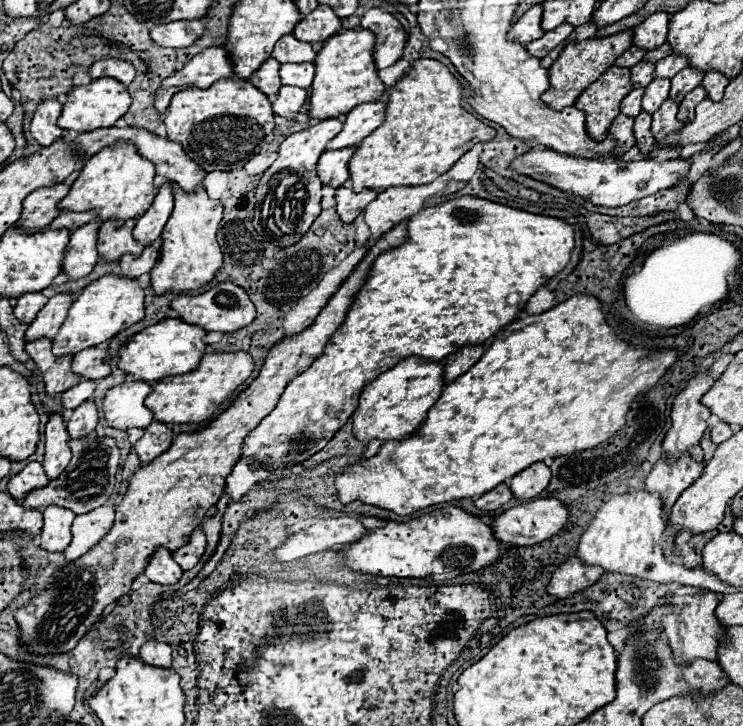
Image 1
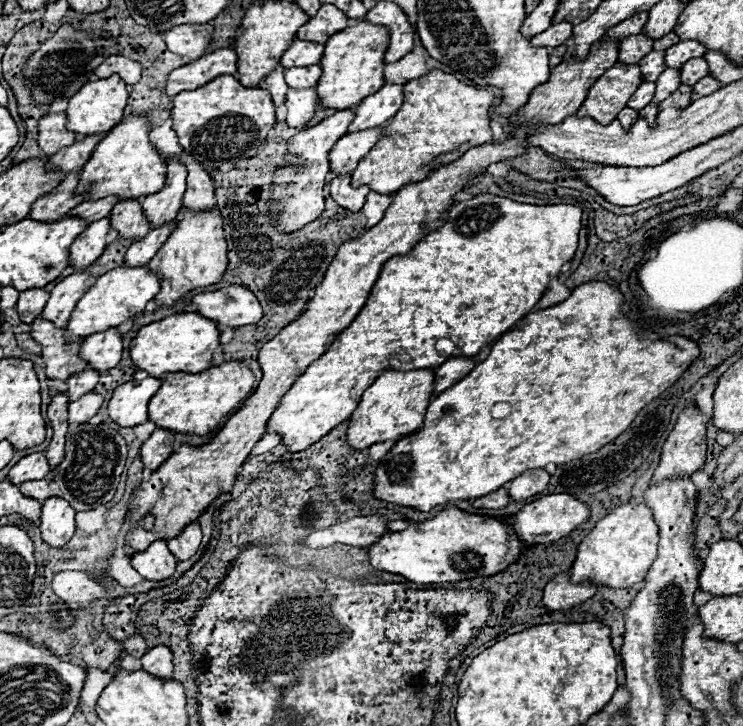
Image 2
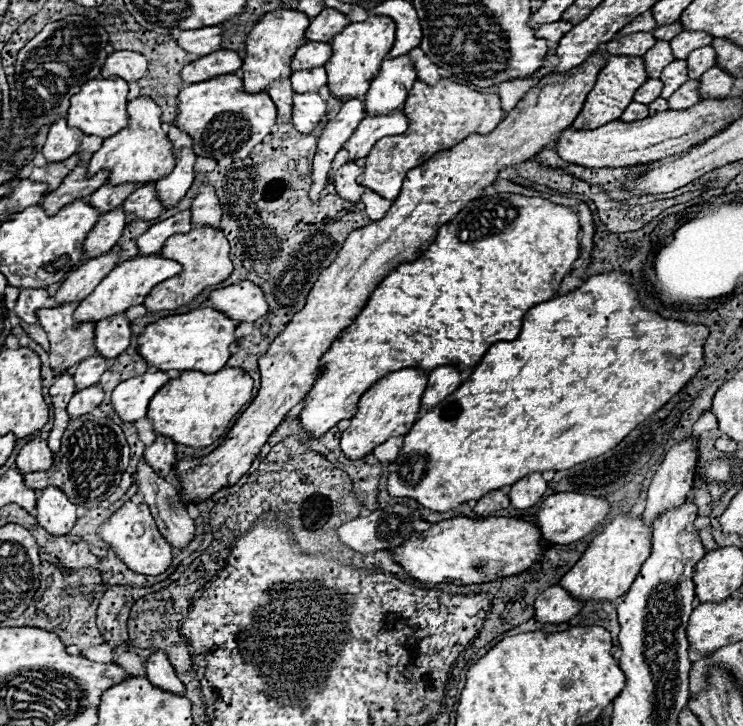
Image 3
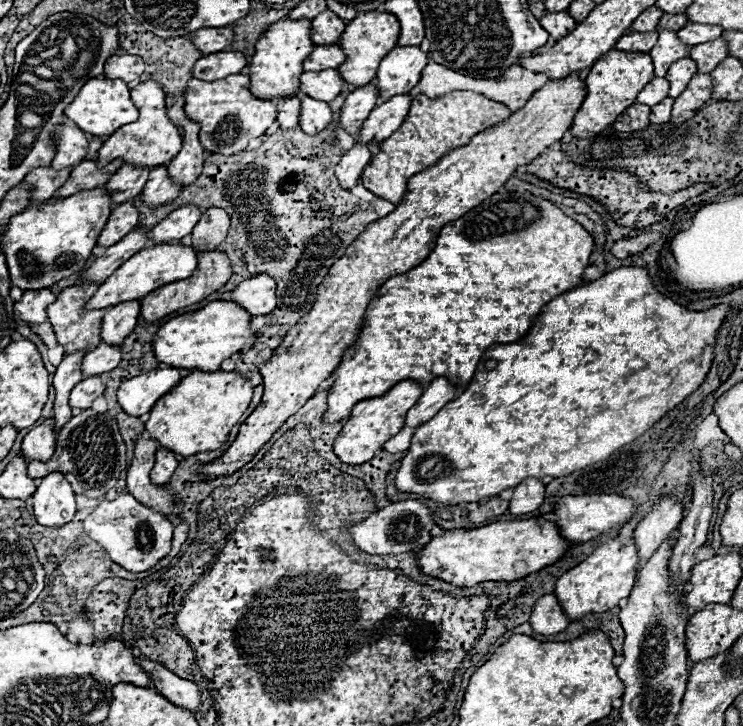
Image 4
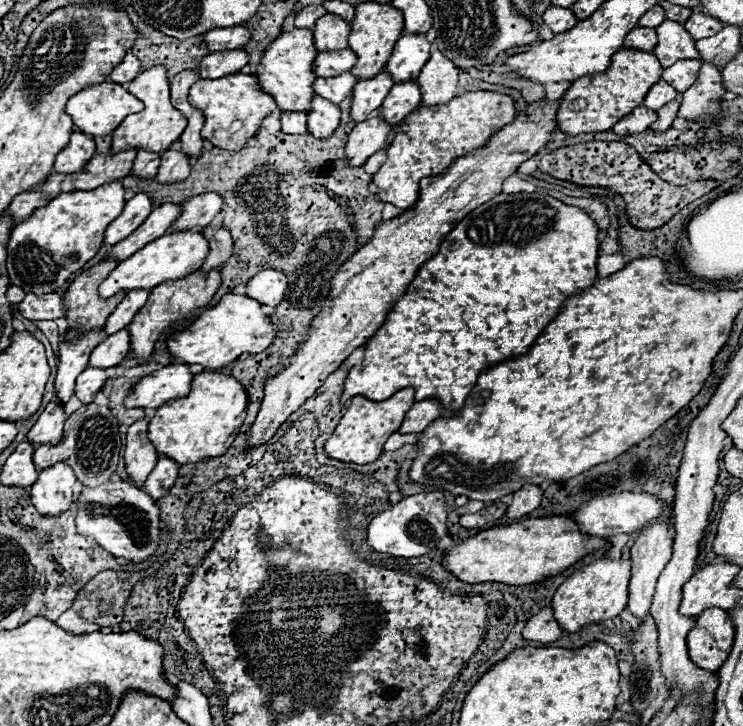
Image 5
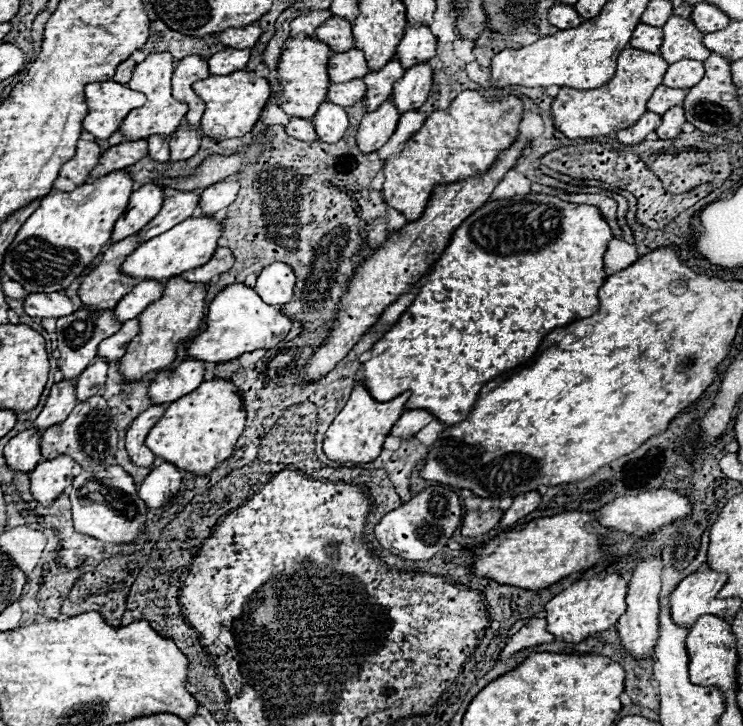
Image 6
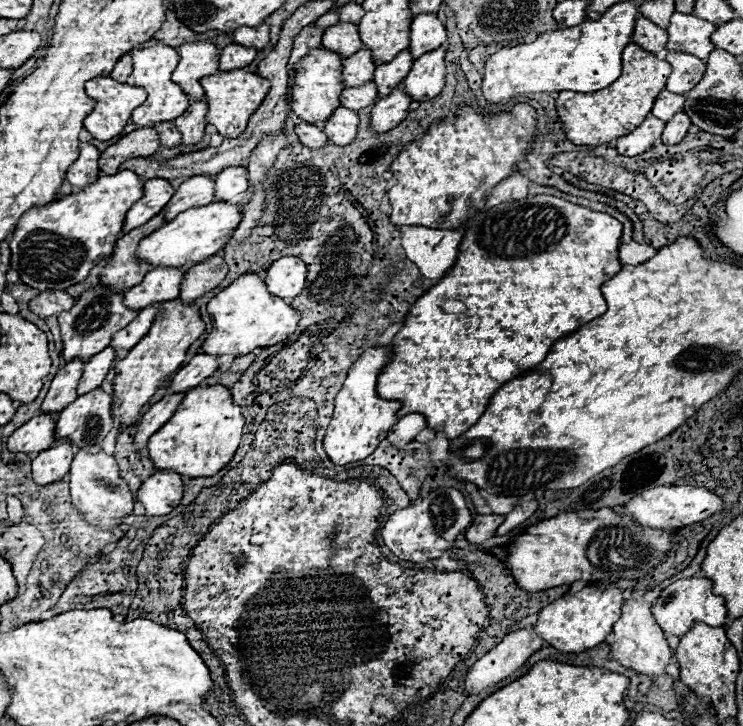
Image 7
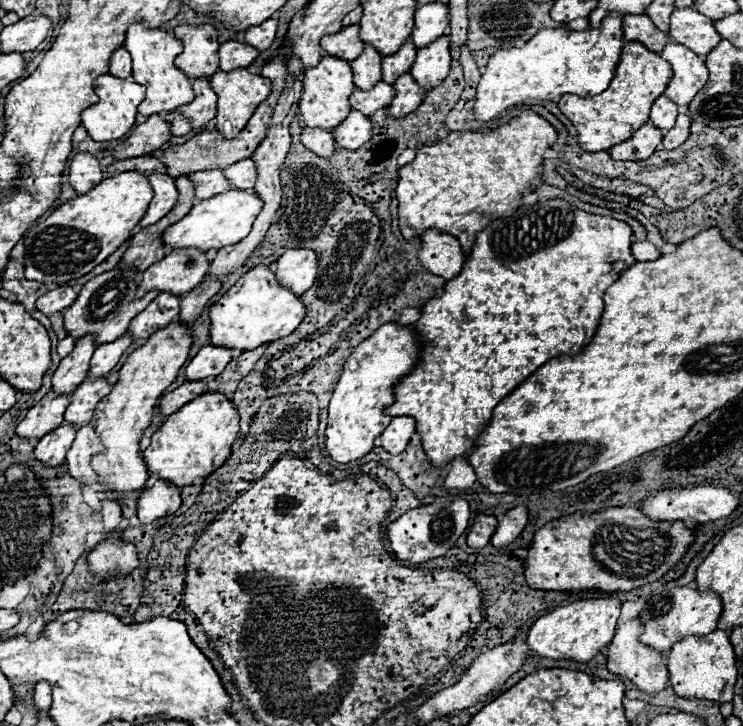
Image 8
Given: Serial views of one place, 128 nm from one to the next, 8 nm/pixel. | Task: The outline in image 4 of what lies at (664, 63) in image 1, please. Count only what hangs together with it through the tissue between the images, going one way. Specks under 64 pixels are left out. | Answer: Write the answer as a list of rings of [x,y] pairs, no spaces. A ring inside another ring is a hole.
[[[688,22],[680,32],[678,38],[682,40],[682,44],[686,46],[696,46],[696,44],[704,44],[704,42],[712,42],[718,40],[722,36],[722,28],[720,26],[710,26],[710,24],[692,24]]]

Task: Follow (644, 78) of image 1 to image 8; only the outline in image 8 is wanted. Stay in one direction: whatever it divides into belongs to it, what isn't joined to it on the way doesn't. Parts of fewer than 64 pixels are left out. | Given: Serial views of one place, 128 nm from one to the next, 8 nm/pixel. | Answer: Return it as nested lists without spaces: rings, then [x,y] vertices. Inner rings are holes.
[[[694,8],[674,10],[670,16],[670,36],[676,44],[688,46],[698,56],[710,54],[722,40],[714,28],[714,22]]]

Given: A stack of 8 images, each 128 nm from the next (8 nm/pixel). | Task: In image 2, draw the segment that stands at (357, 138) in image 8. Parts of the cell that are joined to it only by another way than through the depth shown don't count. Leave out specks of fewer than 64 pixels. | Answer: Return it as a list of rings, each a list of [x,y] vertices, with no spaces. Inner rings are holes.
[[[290,88],[286,94],[286,108],[288,108],[286,122],[288,122],[288,126],[304,130],[304,124],[314,116],[316,104],[318,104],[318,96],[312,88],[304,88],[304,90]]]

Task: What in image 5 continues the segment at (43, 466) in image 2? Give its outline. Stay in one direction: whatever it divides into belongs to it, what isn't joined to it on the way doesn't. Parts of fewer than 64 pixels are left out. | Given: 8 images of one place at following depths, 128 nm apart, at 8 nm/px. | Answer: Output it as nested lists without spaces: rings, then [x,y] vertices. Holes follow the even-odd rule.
[[[52,400],[46,410],[40,414],[38,422],[32,426],[32,430],[28,432],[26,440],[38,448],[38,446],[44,446],[44,444],[58,444],[60,442],[60,436],[62,436],[62,428],[64,428],[64,408],[58,400]]]

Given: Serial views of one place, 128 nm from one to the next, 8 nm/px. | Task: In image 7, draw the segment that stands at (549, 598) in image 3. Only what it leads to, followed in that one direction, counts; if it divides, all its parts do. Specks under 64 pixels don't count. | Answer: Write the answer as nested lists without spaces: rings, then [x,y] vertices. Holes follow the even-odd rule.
[[[534,626],[510,632],[494,650],[482,656],[466,676],[466,692],[478,694],[486,686],[504,680],[524,666],[524,662],[544,646]]]

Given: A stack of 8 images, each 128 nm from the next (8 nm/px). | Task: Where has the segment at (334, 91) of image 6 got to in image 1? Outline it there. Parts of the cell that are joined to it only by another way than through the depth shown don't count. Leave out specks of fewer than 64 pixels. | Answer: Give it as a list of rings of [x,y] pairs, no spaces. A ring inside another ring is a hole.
[[[314,62],[282,64],[280,66],[280,80],[286,86],[298,86],[298,88],[312,86],[312,80],[314,80]]]

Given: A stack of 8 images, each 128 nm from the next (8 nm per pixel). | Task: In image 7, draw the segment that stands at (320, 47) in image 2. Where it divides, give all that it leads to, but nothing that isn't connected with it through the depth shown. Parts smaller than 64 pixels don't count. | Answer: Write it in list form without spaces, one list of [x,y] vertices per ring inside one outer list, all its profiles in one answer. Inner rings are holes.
[[[358,50],[354,56],[342,60],[342,84],[344,86],[362,86],[372,80],[376,64],[368,50]]]

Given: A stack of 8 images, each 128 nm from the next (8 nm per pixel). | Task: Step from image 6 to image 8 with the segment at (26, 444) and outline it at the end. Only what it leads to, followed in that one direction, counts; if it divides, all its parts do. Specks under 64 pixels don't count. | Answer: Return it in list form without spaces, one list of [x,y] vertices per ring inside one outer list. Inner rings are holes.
[[[44,396],[44,400],[40,400],[34,408],[30,408],[26,418],[16,426],[16,436],[32,442],[42,440],[42,436],[50,434],[64,422],[62,416],[66,404],[70,404],[70,396],[58,396],[58,398]]]

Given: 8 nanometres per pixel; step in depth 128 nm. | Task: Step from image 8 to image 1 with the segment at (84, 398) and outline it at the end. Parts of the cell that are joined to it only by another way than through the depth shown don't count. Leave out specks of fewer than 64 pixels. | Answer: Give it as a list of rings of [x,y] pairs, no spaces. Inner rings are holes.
[[[76,438],[70,440],[70,448],[72,448],[72,460],[68,464],[68,468],[56,478],[50,480],[50,484],[46,488],[38,488],[34,492],[30,492],[24,500],[22,506],[26,510],[42,510],[46,506],[62,506],[62,508],[70,508],[76,514],[86,514],[98,506],[102,506],[110,494],[114,492],[114,484],[116,484],[116,470],[118,470],[118,446],[112,438]]]

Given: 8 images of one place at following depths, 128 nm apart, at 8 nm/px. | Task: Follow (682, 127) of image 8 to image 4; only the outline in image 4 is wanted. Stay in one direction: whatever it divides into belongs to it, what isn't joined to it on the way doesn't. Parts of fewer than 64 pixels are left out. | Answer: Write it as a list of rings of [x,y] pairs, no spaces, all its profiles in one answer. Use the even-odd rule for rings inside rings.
[[[666,98],[666,100],[662,100],[660,104],[656,104],[654,108],[652,108],[652,112],[650,112],[650,122],[670,122],[670,110],[672,110],[672,104],[674,104],[674,100],[670,100],[670,98]]]

